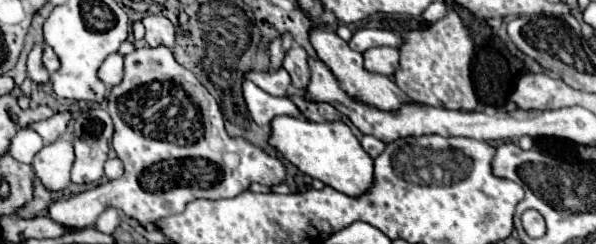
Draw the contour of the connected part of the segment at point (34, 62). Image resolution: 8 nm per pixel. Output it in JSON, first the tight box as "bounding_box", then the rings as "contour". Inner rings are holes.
{"bounding_box":[27,44,49,84],"contour":[[[37,44],[37,46],[33,46],[33,50],[27,56],[27,76],[35,84],[49,82],[49,72],[45,70],[45,66],[41,62],[41,54],[43,54],[43,46]]]}

